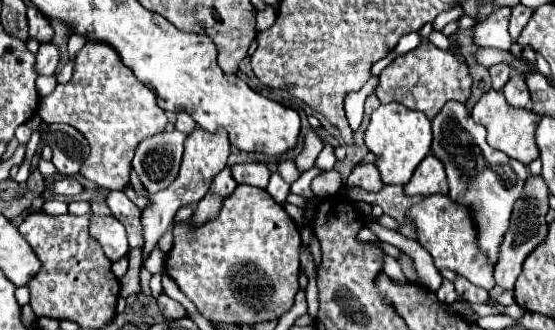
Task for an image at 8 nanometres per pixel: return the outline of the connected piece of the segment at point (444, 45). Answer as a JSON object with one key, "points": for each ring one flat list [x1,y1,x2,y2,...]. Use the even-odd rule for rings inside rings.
{"points":[[433,31,433,33,429,35,429,41,431,41,435,47,441,47,441,49,447,49,447,51,453,49,453,47,451,47,451,39,449,39,447,35,443,35,441,31]]}

